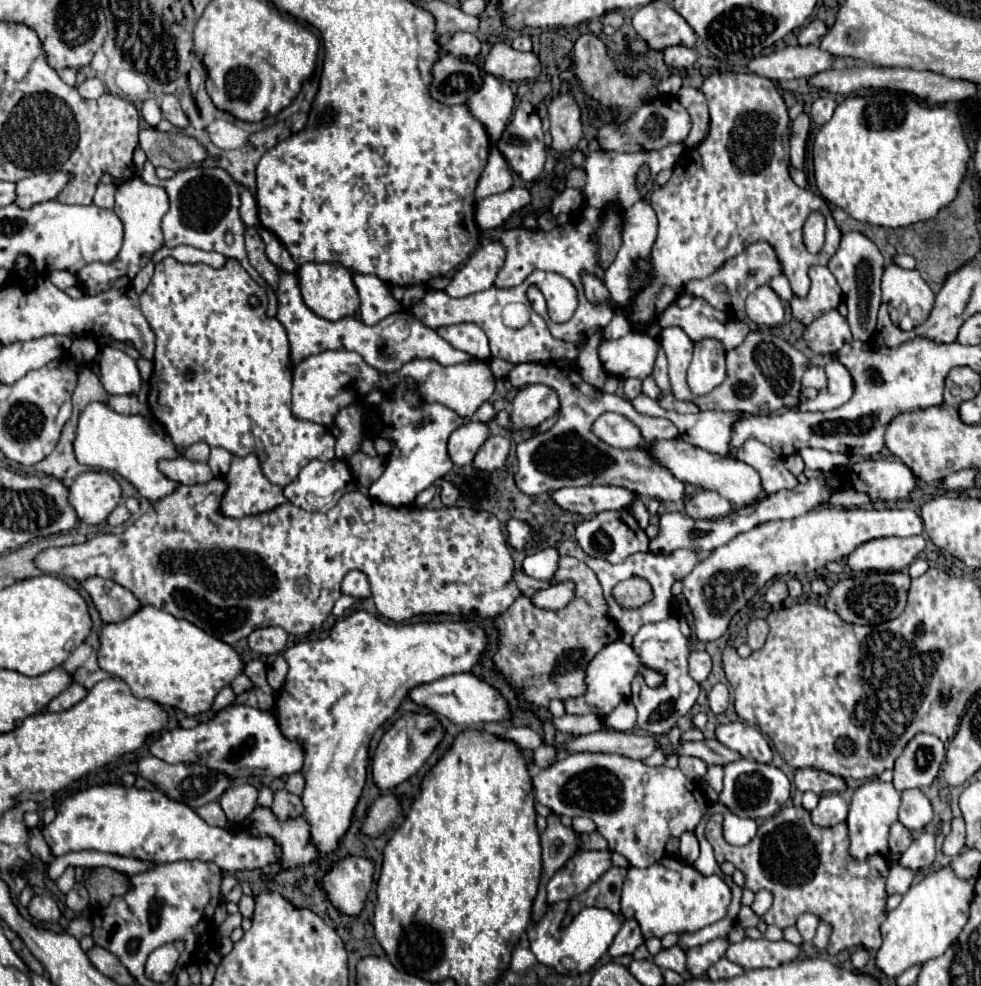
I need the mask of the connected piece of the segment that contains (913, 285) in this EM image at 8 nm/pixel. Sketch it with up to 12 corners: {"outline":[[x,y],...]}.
{"outline":[[891,263],[881,289],[891,321],[911,331],[935,295],[915,269]]}

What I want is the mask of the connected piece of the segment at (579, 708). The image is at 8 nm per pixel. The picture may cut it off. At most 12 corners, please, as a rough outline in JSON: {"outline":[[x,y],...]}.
{"outline":[[605,645],[587,667],[587,693],[565,699],[567,715],[607,717],[647,669],[631,645]]}

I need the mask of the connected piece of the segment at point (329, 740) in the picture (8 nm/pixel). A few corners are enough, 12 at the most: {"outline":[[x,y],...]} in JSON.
{"outline":[[367,611],[289,647],[275,709],[303,817],[337,851],[369,741],[415,685],[471,671],[475,621]]}

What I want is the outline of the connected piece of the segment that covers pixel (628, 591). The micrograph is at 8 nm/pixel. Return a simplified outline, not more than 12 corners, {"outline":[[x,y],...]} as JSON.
{"outline":[[627,579],[615,587],[623,607],[651,601],[651,587],[643,579]]}

